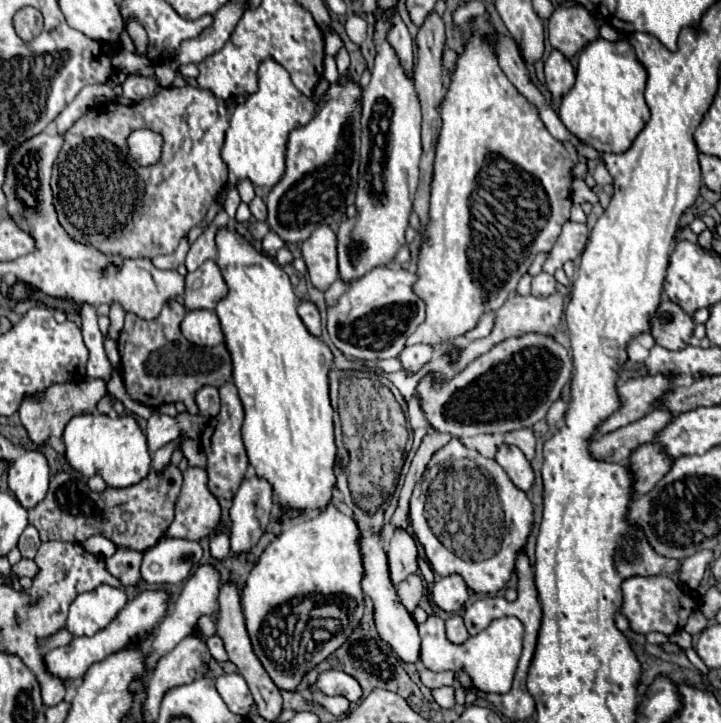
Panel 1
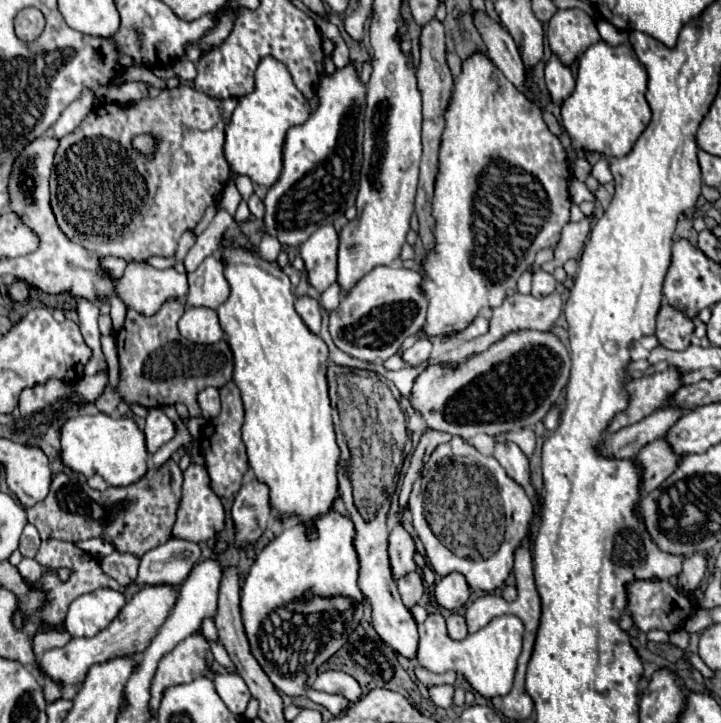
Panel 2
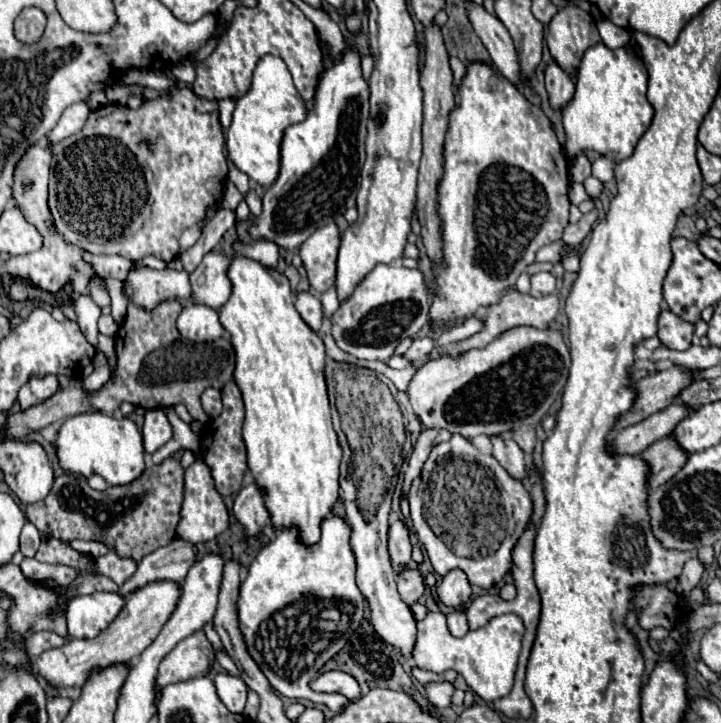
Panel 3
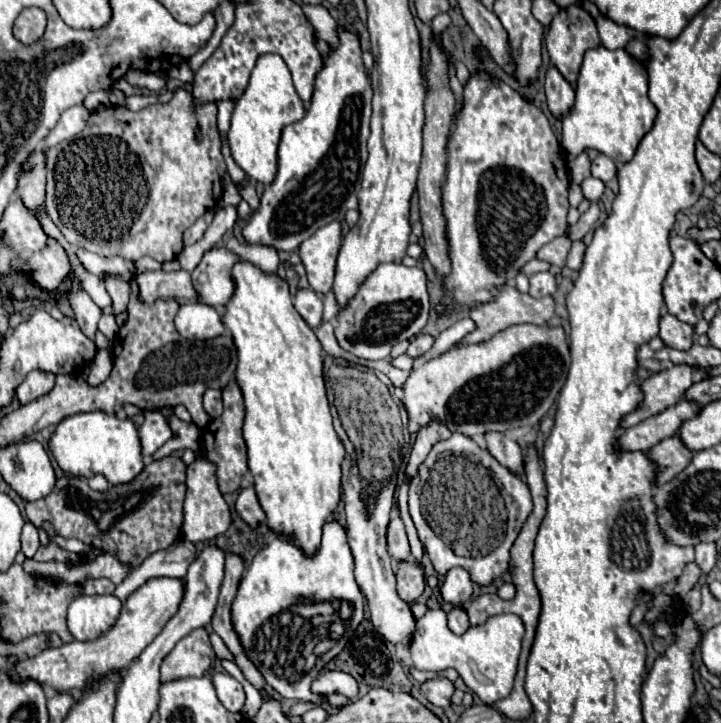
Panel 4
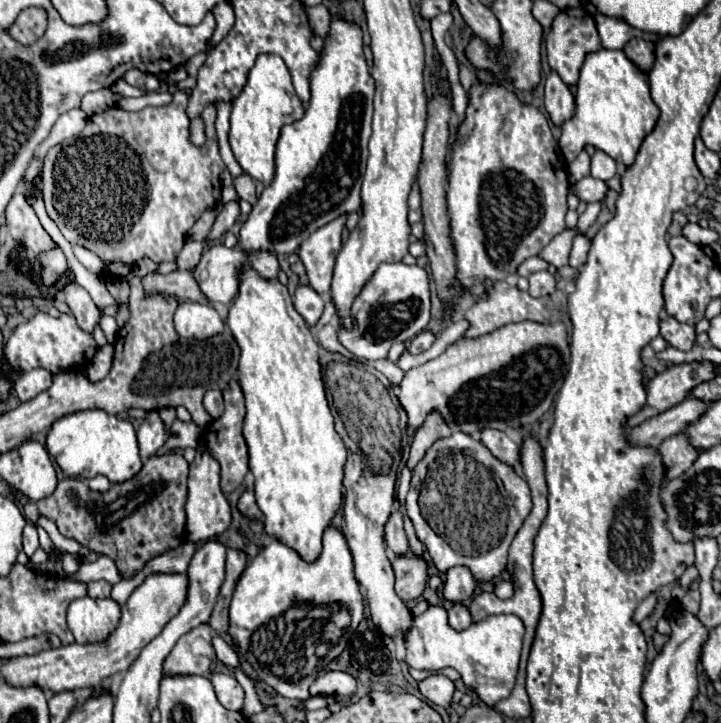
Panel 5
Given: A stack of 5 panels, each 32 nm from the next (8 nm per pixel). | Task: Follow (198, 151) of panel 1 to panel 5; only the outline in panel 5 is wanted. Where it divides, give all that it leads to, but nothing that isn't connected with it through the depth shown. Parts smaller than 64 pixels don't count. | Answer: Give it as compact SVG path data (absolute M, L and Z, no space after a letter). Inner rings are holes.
M178 90L172 96L172 102L168 106L146 106L140 112L126 112L118 106L102 112L102 114L94 114L88 124L84 126L82 134L78 134L76 138L64 140L62 144L54 146L48 150L48 154L44 156L42 162L42 196L44 196L44 204L46 204L46 212L48 216L56 222L56 226L60 228L60 232L64 234L64 238L70 244L80 244L88 250L92 250L94 254L98 254L102 258L102 262L108 266L112 262L122 262L122 264L136 264L142 258L150 258L154 262L174 262L178 252L182 250L184 242L186 242L186 232L194 226L194 222L208 210L214 208L220 198L222 198L222 186L220 186L220 172L226 168L220 154L218 154L218 140L216 140L216 130L214 130L214 120L216 120L216 108L208 106L202 112L204 124L206 124L206 144L202 148L194 146L188 138L188 116L186 116L186 104L188 104L188 96L186 92Z

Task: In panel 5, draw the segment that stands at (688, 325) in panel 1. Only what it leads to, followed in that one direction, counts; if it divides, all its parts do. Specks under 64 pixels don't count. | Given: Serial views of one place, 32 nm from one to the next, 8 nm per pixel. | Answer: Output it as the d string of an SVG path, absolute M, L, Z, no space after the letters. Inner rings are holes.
M666 318L660 322L660 336L674 348L678 350L684 350L688 352L694 342L696 342L696 332L694 332L694 326L688 326L688 324L682 324L678 322L676 318Z

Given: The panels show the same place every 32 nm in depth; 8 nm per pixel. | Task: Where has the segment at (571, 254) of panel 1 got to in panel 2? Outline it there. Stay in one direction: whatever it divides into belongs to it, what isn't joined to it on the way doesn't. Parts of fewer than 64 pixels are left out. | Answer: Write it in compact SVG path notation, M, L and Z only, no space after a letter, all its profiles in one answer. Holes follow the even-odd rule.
M586 216L584 220L580 222L568 222L562 230L562 238L558 242L558 248L556 248L556 254L554 254L554 260L542 264L540 268L544 272L552 272L556 266L562 266L568 258L578 258L582 246L584 246L584 240L590 232L590 216Z

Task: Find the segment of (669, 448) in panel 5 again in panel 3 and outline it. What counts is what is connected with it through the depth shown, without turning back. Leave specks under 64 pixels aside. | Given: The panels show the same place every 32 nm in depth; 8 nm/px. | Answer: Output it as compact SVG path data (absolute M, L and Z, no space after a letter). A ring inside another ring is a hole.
M664 438L644 450L642 456L652 470L650 488L658 488L660 484L666 484L672 476L676 476L676 472L684 466L684 460L688 460L690 454L684 452L680 444L676 444L676 440Z

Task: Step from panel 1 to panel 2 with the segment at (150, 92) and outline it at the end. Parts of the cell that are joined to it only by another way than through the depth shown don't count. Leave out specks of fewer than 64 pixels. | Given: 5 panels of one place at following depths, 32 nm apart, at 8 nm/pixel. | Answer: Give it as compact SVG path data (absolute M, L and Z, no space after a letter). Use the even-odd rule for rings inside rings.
M124 82L120 86L110 88L106 100L119 104L128 103L128 101L139 101L148 96L148 90L150 90L150 86L144 84L144 82Z

